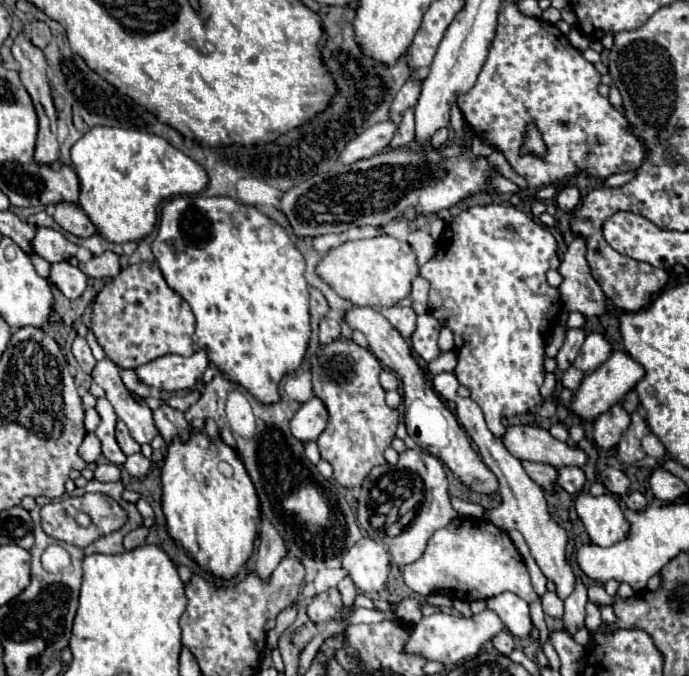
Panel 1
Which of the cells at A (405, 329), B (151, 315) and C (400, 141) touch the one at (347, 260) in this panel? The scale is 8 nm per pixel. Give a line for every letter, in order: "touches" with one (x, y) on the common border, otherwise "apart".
A: touches (389, 306)
B: apart
C: apart

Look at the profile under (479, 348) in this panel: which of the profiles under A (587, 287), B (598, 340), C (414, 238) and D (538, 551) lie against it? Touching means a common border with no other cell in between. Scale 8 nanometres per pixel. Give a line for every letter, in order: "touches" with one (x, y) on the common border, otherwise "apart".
A: touches (560, 299)
B: apart
C: touches (432, 257)
D: touches (484, 418)

